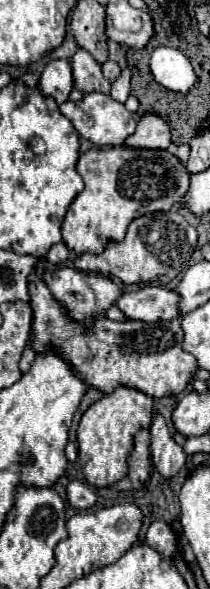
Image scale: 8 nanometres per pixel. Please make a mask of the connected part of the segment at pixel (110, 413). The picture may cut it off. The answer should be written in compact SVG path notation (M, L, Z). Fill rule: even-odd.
M118 387L86 409L86 413L82 415L80 425L78 425L78 459L82 463L82 473L90 485L110 487L126 475L126 469L128 469L126 459L132 451L134 435L140 429L148 429L152 425L152 417L154 417L154 399L146 393L142 393L138 389L130 389L130 387Z

